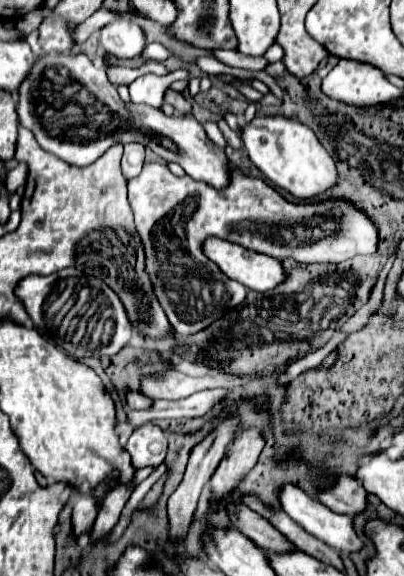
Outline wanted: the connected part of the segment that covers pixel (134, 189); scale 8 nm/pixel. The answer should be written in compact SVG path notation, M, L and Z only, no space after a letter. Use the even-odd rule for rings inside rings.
M150 162L144 164L142 172L130 180L128 184L128 200L134 212L138 234L142 236L144 250L146 250L146 270L150 274L150 280L156 290L156 298L160 300L170 324L174 326L176 334L188 336L194 334L206 326L210 326L214 320L224 316L228 310L236 308L244 298L246 290L242 284L230 280L222 274L222 270L206 260L202 254L202 242L208 236L218 236L222 240L240 244L244 248L252 248L254 252L268 254L276 260L294 258L298 262L344 262L348 258L354 258L358 254L374 254L378 250L378 228L374 220L358 206L354 206L346 198L328 198L322 202L312 204L292 204L286 198L282 198L272 186L268 186L264 180L248 176L240 172L236 166L230 170L236 170L232 174L232 180L226 188L212 188L206 182L192 180L190 176L174 176L164 164Z

